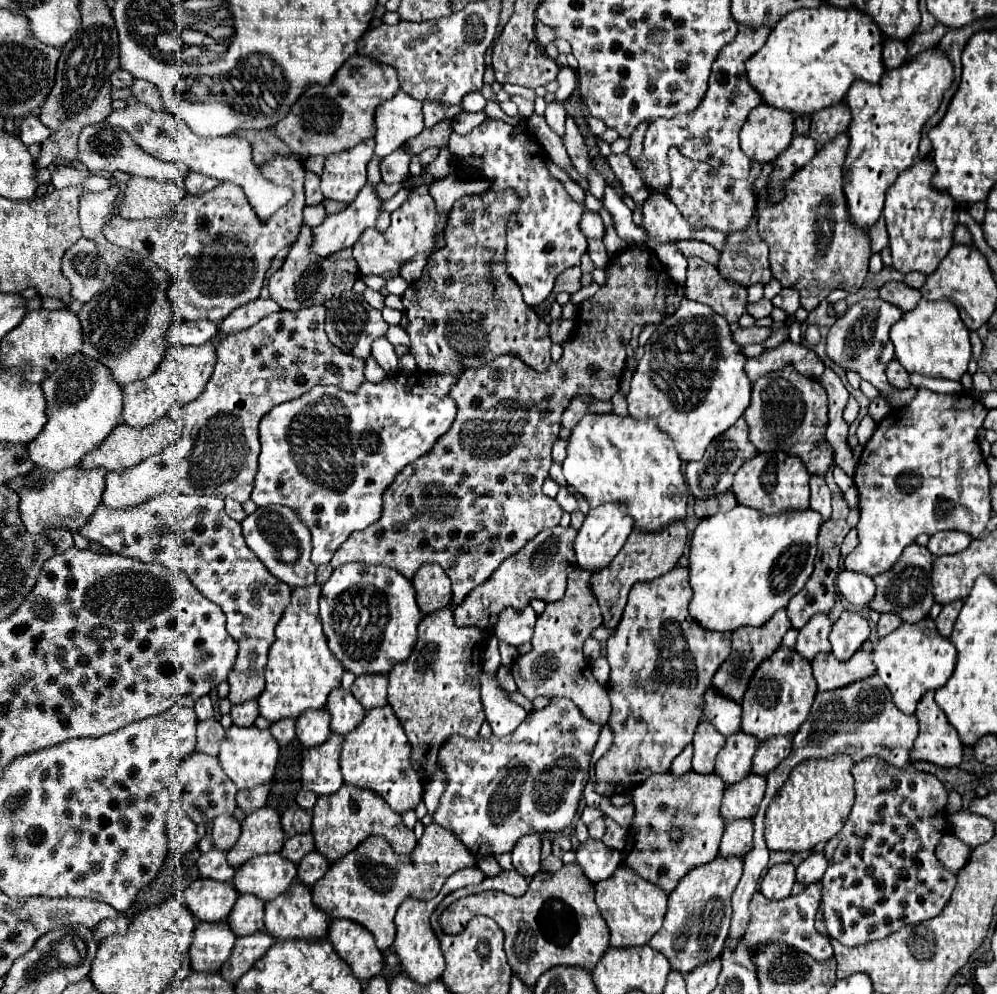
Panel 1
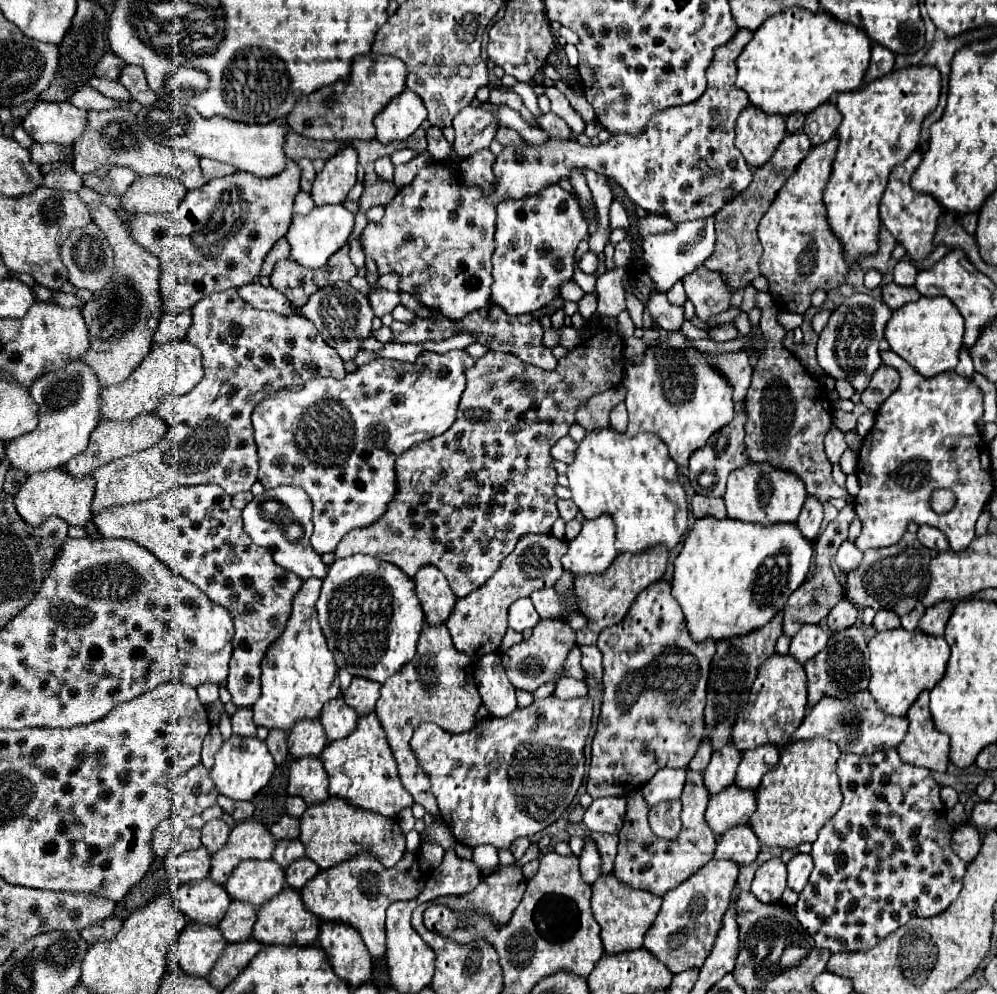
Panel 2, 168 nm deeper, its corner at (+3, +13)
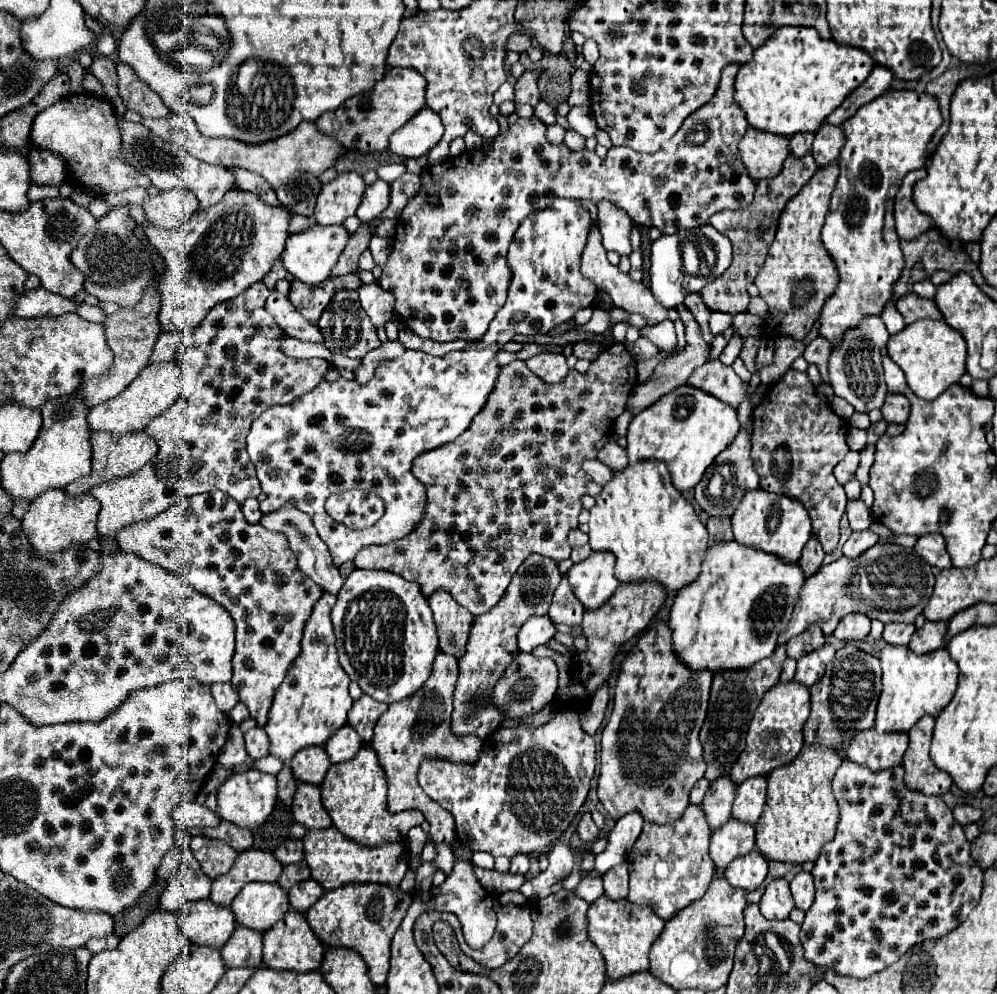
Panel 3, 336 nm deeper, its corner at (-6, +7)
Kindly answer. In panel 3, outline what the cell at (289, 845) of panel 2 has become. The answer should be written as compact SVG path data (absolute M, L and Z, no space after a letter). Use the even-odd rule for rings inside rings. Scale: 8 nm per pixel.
M305 862L301 864L289 864L283 868L277 884L283 888L283 890L291 890L291 886L295 886L297 882L303 882L303 880L309 880L309 866Z

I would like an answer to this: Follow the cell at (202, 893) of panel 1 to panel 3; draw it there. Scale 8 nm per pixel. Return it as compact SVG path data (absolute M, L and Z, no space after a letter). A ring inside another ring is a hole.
M211 900L185 904L177 912L177 924L185 938L197 946L221 948L235 930L235 918L229 908L221 908Z

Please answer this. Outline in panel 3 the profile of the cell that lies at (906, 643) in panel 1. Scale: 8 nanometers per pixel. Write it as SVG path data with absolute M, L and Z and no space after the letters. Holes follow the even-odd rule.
M887 644L881 650L879 660L883 670L883 690L877 704L877 732L909 732L923 716L937 718L939 712L951 702L957 688L959 668L947 650L939 648L917 656L907 646Z

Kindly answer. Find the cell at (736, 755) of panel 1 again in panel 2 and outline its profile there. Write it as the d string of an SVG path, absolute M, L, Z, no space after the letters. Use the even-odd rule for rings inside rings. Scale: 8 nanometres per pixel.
M728 742L720 752L712 754L712 760L710 760L708 768L704 770L704 782L706 782L706 788L710 794L718 794L720 790L724 790L726 786L730 786L734 782L736 768L740 764L740 756L742 756L742 752L732 742Z

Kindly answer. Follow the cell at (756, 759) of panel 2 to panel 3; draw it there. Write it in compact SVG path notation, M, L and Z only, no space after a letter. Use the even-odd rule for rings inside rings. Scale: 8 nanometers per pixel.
M765 776L749 778L741 786L737 786L731 818L745 824L755 824L765 806L765 786L767 786Z

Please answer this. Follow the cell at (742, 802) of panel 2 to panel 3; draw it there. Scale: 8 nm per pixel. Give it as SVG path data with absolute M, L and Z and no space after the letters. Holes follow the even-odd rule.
M729 820L713 836L709 856L717 868L717 874L729 866L731 860L749 854L755 848L755 830L751 824Z

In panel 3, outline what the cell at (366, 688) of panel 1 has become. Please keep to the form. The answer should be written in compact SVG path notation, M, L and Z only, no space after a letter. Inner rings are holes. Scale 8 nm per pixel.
M363 694L351 708L349 712L349 726L353 726L361 738L363 744L369 742L369 738L373 736L373 726L377 722L377 718L387 710L387 704L381 704L373 698L369 698L367 694Z

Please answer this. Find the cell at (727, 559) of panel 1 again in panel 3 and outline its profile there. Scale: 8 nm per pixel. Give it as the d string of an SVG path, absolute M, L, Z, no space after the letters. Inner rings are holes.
M721 542L709 548L703 558L701 576L679 590L671 606L667 626L673 638L673 652L693 672L709 670L711 674L717 674L725 670L749 670L749 666L773 654L777 636L789 624L795 600L803 584L805 574L801 572L801 568L797 564L785 564L773 554L753 550L737 542Z

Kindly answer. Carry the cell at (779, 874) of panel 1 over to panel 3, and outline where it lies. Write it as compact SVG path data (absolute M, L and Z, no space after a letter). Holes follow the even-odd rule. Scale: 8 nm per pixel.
M783 878L769 882L767 888L765 888L765 894L759 902L759 908L761 908L761 914L767 920L785 920L785 918L789 918L791 910L795 908L793 896L791 896L791 890L789 890L789 882L783 880Z

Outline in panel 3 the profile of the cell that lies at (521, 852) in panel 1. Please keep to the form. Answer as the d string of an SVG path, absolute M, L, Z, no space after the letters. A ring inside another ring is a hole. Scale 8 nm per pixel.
M517 854L513 860L511 860L511 874L527 874L529 870L529 856L525 854Z

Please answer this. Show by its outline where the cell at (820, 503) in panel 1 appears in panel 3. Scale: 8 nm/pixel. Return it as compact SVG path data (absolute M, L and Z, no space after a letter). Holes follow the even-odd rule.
M811 538L803 550L801 560L799 560L799 566L807 578L819 570L819 566L823 564L823 558L825 558L825 552L821 550L821 544L815 538Z

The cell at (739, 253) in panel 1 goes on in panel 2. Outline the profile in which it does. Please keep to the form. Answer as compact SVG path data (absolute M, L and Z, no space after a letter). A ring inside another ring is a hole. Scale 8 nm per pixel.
M794 132L786 134L780 146L776 148L774 156L760 168L754 168L754 180L752 184L742 192L742 196L730 204L726 204L718 214L716 214L716 248L712 256L706 260L706 268L720 272L724 282L732 290L748 286L754 278L760 276L760 258L762 258L762 248L758 240L758 222L770 208L772 200L776 198L778 190L784 186L788 176L796 170L796 166L808 156L812 144L804 132Z

